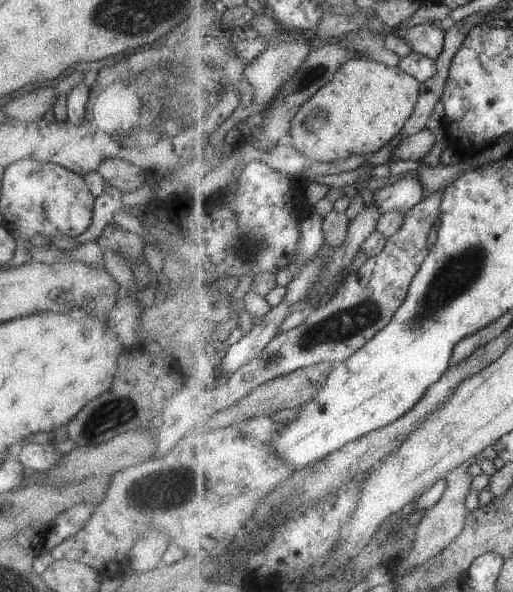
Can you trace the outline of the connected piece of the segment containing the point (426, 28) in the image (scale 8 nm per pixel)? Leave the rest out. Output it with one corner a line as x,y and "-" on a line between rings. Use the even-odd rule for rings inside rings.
404,22
397,26
382,24
382,30
370,30
370,32
372,38
382,44
386,35
390,34
410,47
412,53
429,56
432,60
438,60
445,50
446,33
442,28
427,22
414,26
406,25

